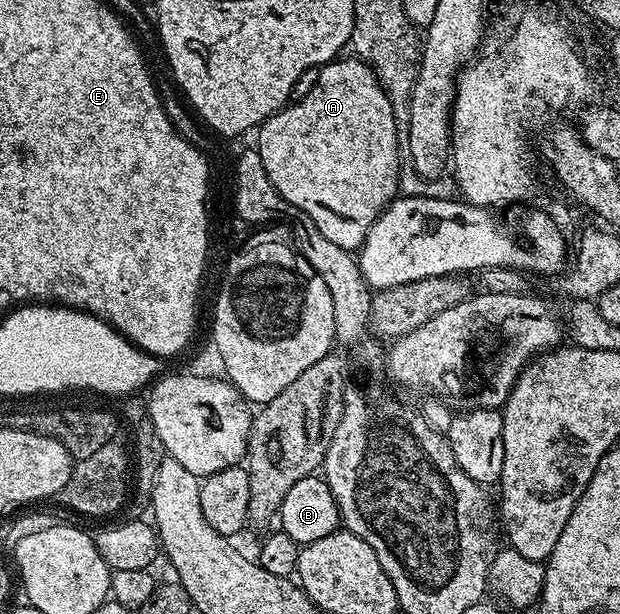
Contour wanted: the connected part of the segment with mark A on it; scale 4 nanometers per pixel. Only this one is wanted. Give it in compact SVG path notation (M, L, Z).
M355 56L337 57L319 67L316 83L305 92L304 98L272 114L258 128L258 149L266 176L287 202L294 204L310 220L326 240L343 250L359 251L370 228L386 207L397 197L400 185L402 142L398 140L394 112L387 93L380 85L376 72Z

